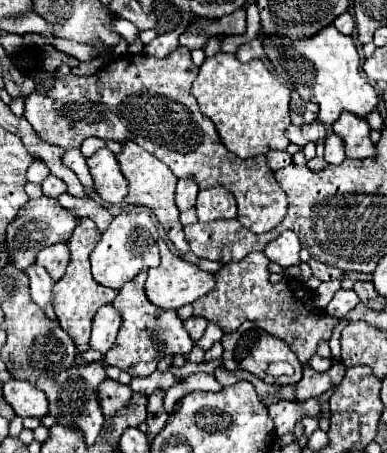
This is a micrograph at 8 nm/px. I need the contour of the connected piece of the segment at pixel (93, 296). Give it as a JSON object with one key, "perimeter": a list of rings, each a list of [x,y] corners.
{"perimeter":[[[80,218],[80,224],[74,228],[70,240],[66,242],[70,248],[70,264],[66,268],[66,274],[54,284],[54,310],[58,324],[70,334],[78,350],[88,348],[88,332],[90,332],[90,322],[96,310],[104,304],[110,304],[116,296],[116,290],[100,286],[92,274],[90,274],[90,264],[88,264],[88,254],[100,240],[100,230],[90,218]]]}

